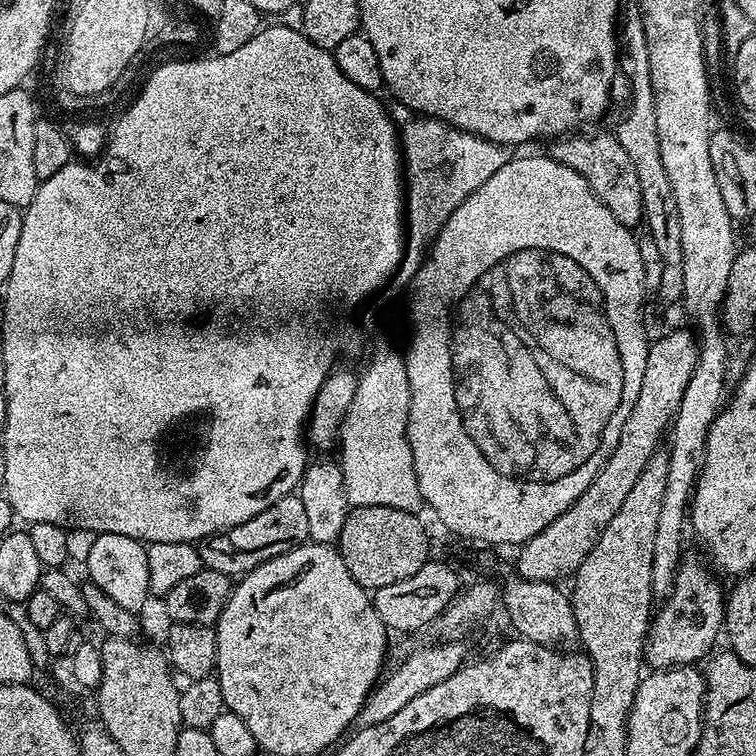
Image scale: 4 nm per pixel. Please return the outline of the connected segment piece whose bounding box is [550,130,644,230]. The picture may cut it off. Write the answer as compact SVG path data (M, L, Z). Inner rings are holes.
M584 130L579 134L569 134L551 141L550 155L552 159L558 161L562 166L570 166L594 190L594 194L622 222L622 226L633 230L641 227L644 219L642 208L642 182L638 182L638 170L634 170L634 162L630 162L630 154L622 150L622 146L616 140L611 131L592 132L596 130Z

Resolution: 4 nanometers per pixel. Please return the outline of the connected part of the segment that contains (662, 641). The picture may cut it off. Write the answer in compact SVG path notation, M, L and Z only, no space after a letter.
M681 559L680 567L676 569L672 595L655 609L648 626L646 664L649 669L695 665L700 662L696 660L703 661L713 651L712 643L719 636L721 639L726 588L720 585L721 577L707 563L704 565L700 560L688 559Z

